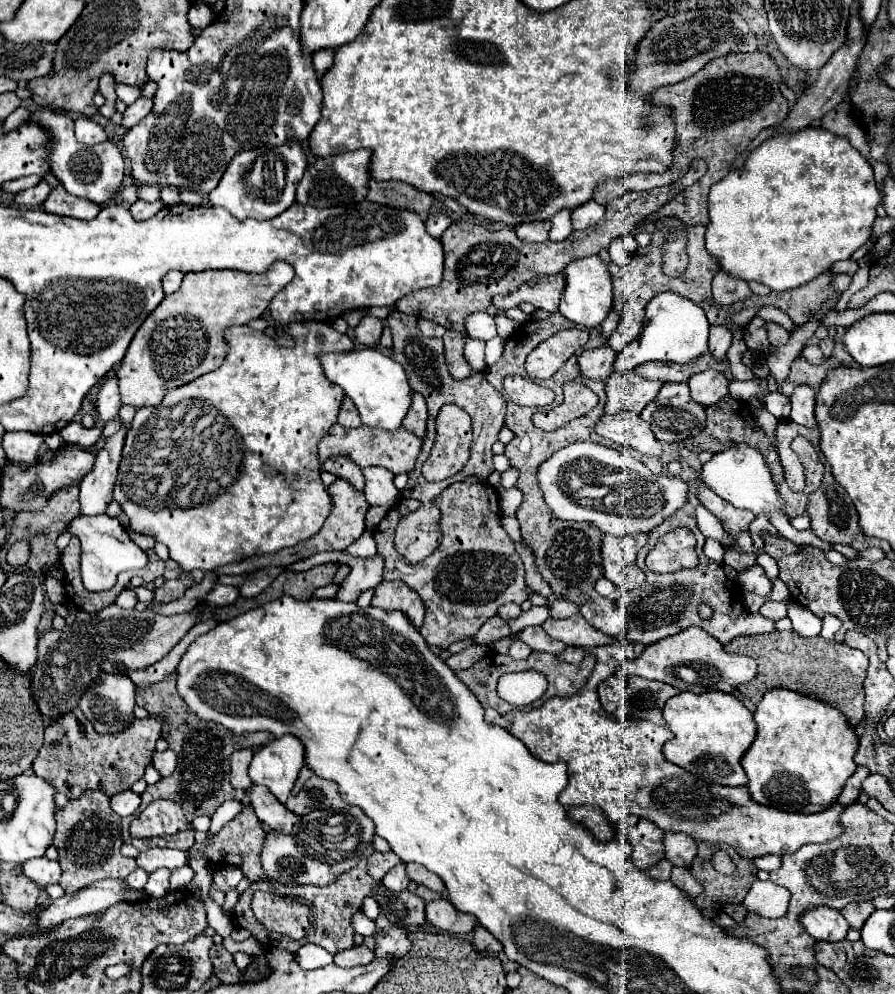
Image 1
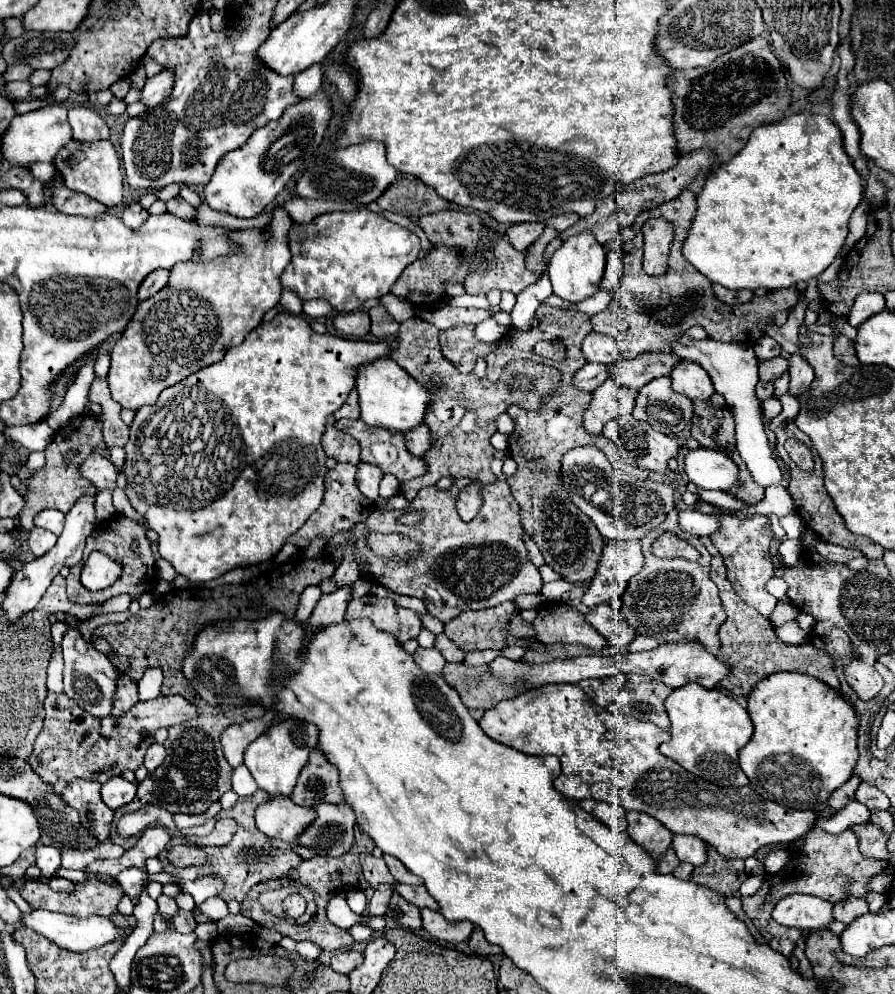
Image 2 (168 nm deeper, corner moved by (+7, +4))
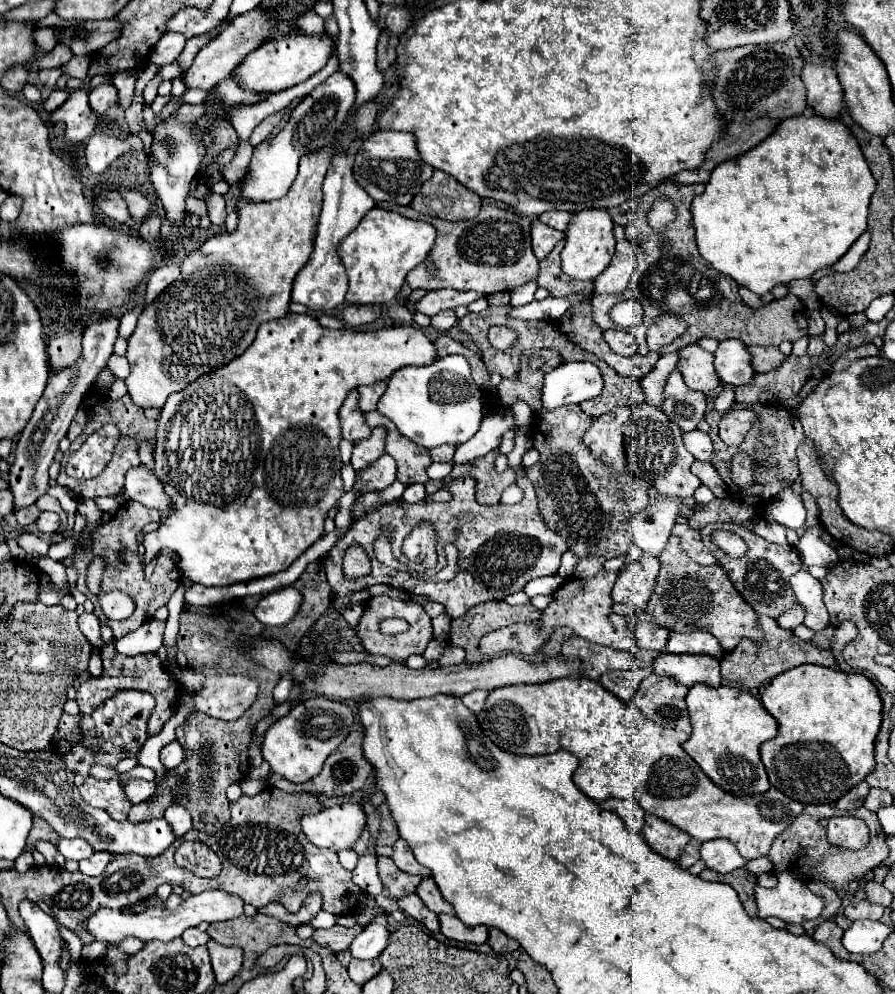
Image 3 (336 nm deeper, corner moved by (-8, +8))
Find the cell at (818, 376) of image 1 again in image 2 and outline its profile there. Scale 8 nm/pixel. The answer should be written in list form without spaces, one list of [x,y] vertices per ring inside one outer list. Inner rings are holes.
[[[774,357],[768,361],[758,361],[760,381],[774,381],[788,369],[788,361],[784,357]]]

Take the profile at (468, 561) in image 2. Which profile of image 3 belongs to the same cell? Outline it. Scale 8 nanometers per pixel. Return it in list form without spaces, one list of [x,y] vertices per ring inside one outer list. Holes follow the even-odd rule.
[[[459,477],[453,479],[445,489],[453,495],[447,503],[425,503],[419,501],[415,505],[395,501],[389,505],[383,505],[379,511],[365,515],[363,519],[355,521],[355,527],[351,527],[327,553],[325,567],[327,567],[327,581],[333,589],[333,593],[347,595],[353,589],[363,589],[365,585],[385,583],[395,589],[405,589],[407,593],[427,593],[433,601],[441,603],[445,607],[445,613],[449,617],[459,617],[467,609],[483,603],[483,601],[501,601],[511,593],[523,591],[525,585],[543,575],[555,575],[559,569],[561,555],[567,551],[567,543],[551,531],[539,511],[537,511],[537,497],[533,483],[527,477],[519,477],[517,485],[523,489],[523,499],[515,505],[503,505],[497,503],[495,507],[483,507],[475,501],[475,481],[471,477]],[[429,521],[433,523],[439,539],[453,539],[455,547],[459,549],[457,567],[459,573],[451,581],[425,581],[409,571],[395,571],[379,563],[373,555],[373,545],[379,535],[379,527],[391,525],[393,529],[413,529],[419,523]],[[353,545],[361,545],[371,559],[371,573],[365,577],[359,577],[357,581],[345,581],[343,573],[343,557],[345,551]]]

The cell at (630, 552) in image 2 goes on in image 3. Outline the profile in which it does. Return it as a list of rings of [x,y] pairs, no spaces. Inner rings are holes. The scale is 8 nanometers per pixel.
[[[643,553],[639,561],[625,563],[619,569],[617,581],[611,591],[613,603],[625,603],[637,611],[643,611],[651,597],[657,573],[659,559],[651,553]]]

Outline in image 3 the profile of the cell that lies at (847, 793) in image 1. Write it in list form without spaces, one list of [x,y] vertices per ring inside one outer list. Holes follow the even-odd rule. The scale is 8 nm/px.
[[[861,781],[861,783],[859,783],[857,787],[853,787],[847,795],[843,795],[841,799],[837,799],[837,801],[835,801],[835,807],[837,807],[837,809],[843,809],[843,811],[855,811],[855,809],[859,809],[859,807],[863,805],[869,789],[871,789],[869,783],[867,783],[867,781]]]

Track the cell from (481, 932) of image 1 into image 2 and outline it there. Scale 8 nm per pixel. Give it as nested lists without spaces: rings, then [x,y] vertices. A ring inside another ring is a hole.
[[[476,927],[476,929],[472,931],[468,943],[470,943],[472,953],[476,953],[476,955],[488,957],[488,955],[498,955],[498,953],[502,953],[502,949],[500,949],[498,945],[492,945],[492,943],[486,941],[486,937],[484,937],[484,933],[482,933],[480,927]]]

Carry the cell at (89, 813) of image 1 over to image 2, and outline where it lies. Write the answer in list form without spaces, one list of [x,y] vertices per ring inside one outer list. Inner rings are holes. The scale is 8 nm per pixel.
[[[76,779],[64,789],[62,797],[66,803],[70,803],[80,813],[82,825],[88,827],[90,831],[92,831],[92,819],[112,819],[114,817],[114,811],[108,809],[104,801],[100,799],[100,783],[96,781]]]

